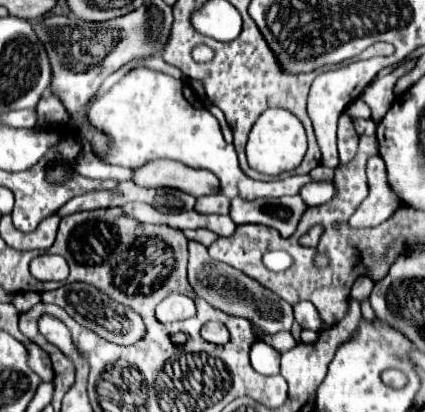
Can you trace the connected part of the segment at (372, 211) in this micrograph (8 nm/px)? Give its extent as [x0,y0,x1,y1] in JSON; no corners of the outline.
[350,156,400,228]

